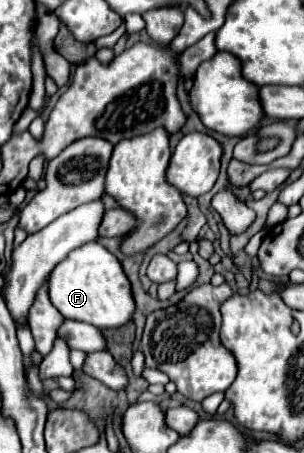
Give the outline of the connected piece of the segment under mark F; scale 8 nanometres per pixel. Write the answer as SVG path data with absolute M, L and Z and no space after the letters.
M98 241L84 243L54 267L48 277L48 295L52 305L66 319L86 321L94 327L120 327L134 315L130 281L126 279L118 259Z

